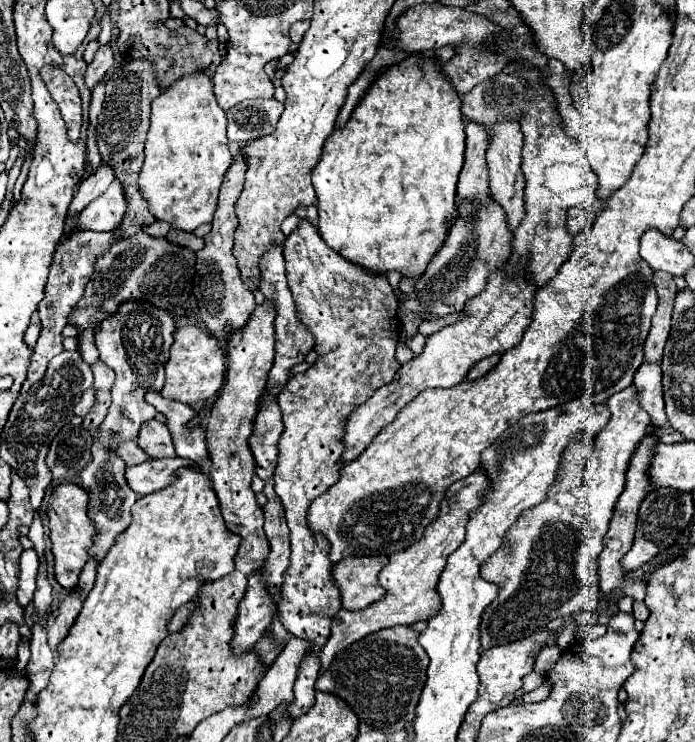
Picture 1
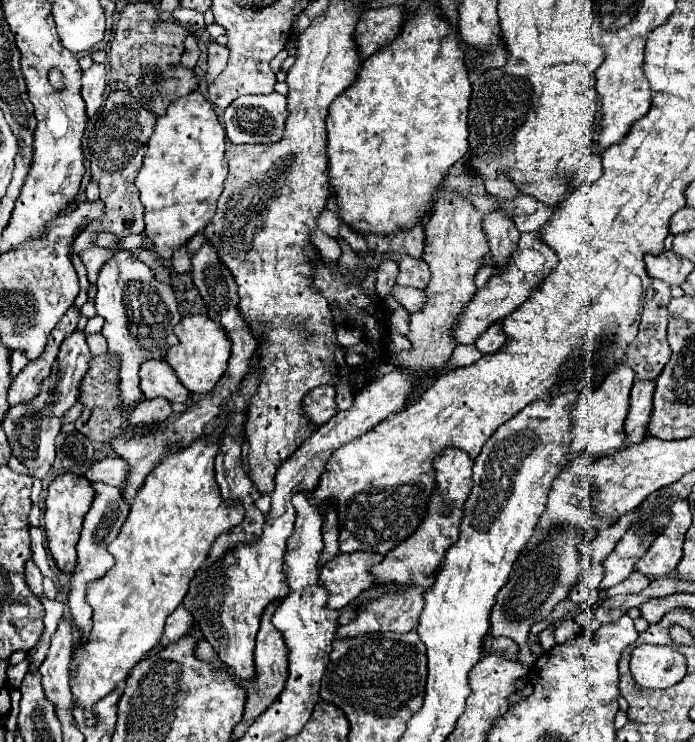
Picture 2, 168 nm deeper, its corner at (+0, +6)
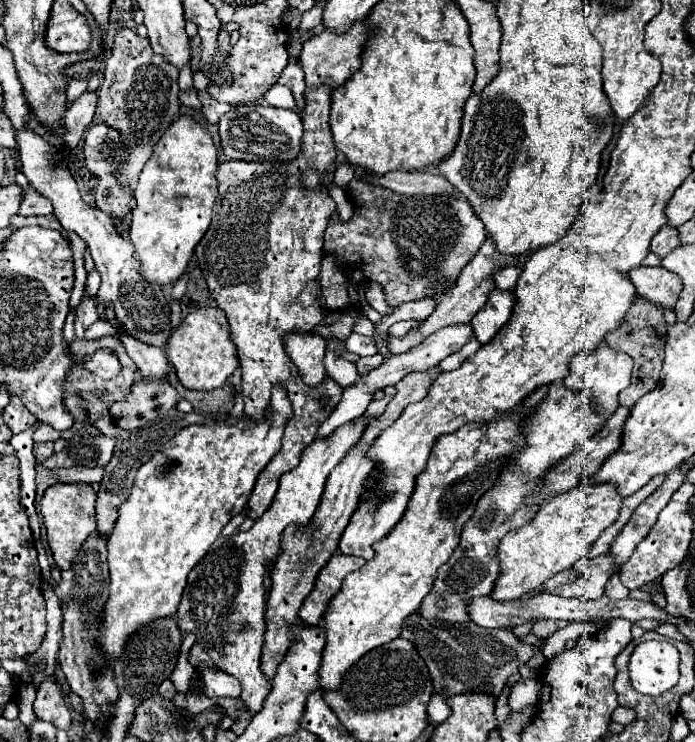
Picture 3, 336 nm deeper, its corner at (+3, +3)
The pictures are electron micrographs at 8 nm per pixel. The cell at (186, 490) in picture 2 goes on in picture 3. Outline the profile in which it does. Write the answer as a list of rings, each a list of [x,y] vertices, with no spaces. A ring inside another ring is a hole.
[[[278,385],[272,389],[270,405],[262,419],[242,417],[236,423],[230,423],[228,419],[216,419],[212,423],[188,425],[138,469],[132,493],[126,503],[120,505],[118,521],[108,537],[110,599],[104,607],[104,655],[108,655],[108,659],[120,653],[124,639],[128,639],[128,635],[132,635],[140,623],[148,623],[148,619],[160,619],[162,615],[176,615],[188,573],[208,553],[210,545],[216,541],[226,523],[244,511],[256,477],[280,451],[284,425],[292,415],[288,393]]]

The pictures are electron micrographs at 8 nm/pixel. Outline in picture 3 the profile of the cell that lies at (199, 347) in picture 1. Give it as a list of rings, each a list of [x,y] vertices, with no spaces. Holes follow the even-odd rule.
[[[202,307],[190,313],[172,333],[166,357],[176,367],[178,379],[186,389],[210,391],[222,387],[228,377],[238,369],[238,355],[230,339],[230,325],[226,313],[220,307]]]

